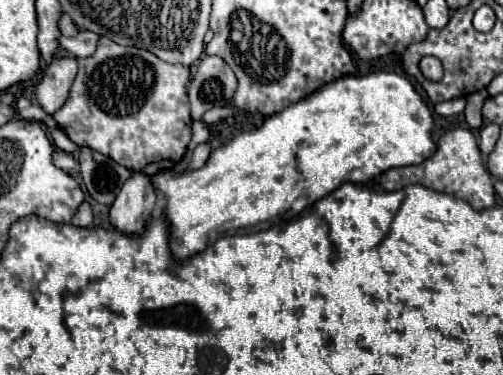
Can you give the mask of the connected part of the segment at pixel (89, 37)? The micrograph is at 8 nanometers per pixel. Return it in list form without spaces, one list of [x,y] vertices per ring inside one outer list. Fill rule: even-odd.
[[[79,31],[77,37],[59,37],[59,47],[65,49],[67,53],[73,53],[75,57],[89,57],[95,51],[97,45],[97,35],[91,31]]]

